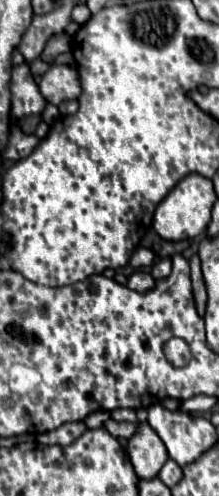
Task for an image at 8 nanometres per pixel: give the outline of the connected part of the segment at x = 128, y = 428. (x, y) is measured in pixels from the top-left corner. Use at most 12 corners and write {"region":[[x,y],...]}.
{"region":[[107,421],[105,429],[117,439],[131,439],[137,423]]}

